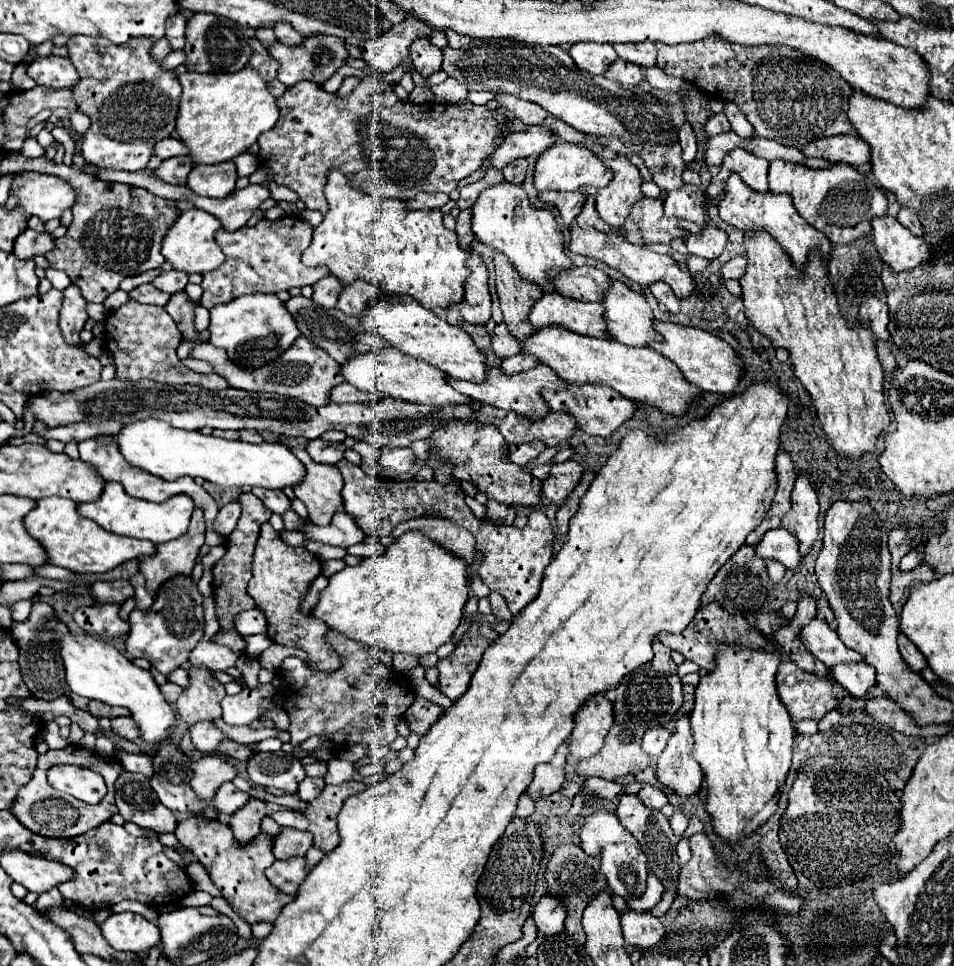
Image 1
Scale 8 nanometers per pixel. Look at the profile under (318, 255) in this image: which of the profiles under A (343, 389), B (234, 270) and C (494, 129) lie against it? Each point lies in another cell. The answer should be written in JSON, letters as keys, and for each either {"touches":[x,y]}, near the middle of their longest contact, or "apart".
{"A":"apart","B":{"touches":[312,266]},"C":{"touches":[352,187]}}

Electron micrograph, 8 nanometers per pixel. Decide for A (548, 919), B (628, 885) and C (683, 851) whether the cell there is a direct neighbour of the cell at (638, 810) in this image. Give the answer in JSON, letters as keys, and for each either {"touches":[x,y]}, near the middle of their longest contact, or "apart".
{"A":"apart","B":{"touches":[636,840]},"C":{"touches":[677,854]}}

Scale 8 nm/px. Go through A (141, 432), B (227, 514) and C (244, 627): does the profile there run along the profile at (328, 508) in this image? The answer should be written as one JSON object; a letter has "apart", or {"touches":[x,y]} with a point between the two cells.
{"A":{"touches":[301,463]},"B":"apart","C":"apart"}

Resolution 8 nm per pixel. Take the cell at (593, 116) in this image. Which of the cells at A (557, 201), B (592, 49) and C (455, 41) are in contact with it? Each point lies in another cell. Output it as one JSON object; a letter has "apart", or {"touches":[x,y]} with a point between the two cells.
{"A":"apart","B":{"touches":[579,67]},"C":{"touches":[460,47]}}

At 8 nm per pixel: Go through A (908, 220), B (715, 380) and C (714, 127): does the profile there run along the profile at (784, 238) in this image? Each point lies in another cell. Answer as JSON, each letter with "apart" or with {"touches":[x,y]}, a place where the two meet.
{"A":"apart","B":"apart","C":"apart"}

